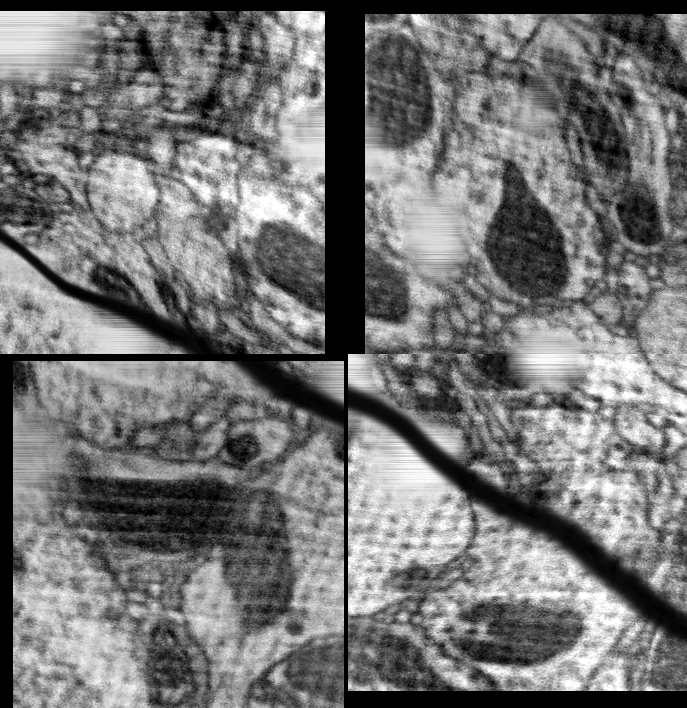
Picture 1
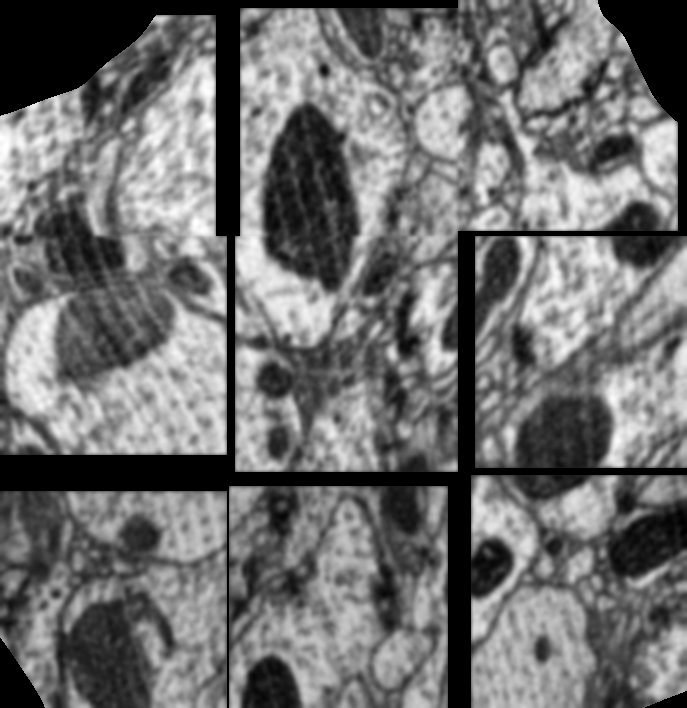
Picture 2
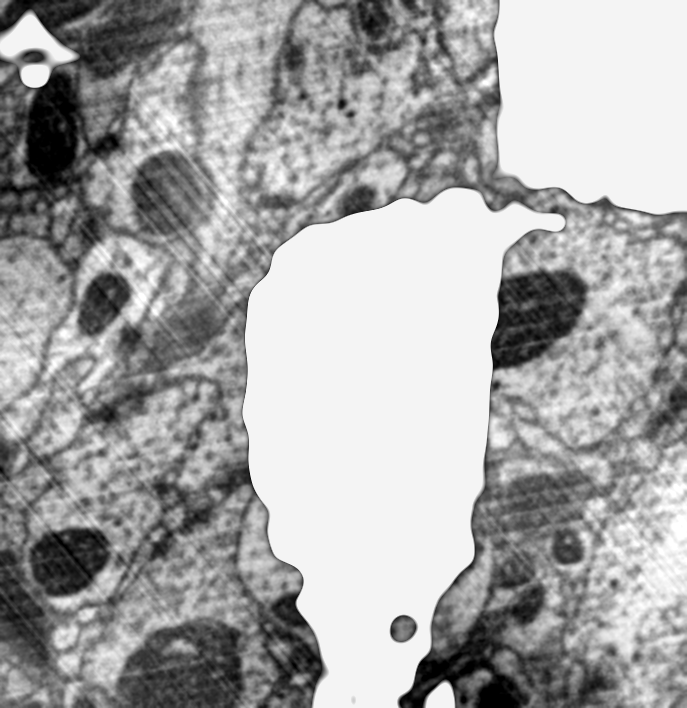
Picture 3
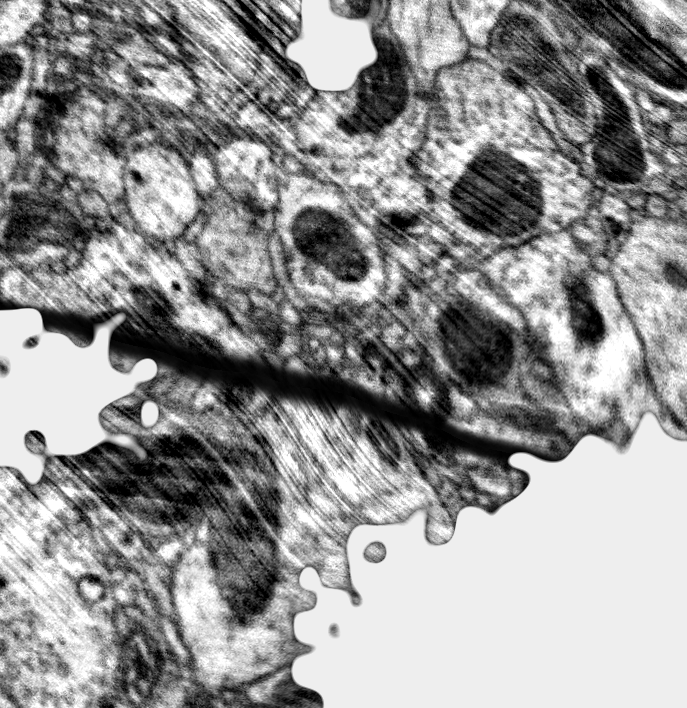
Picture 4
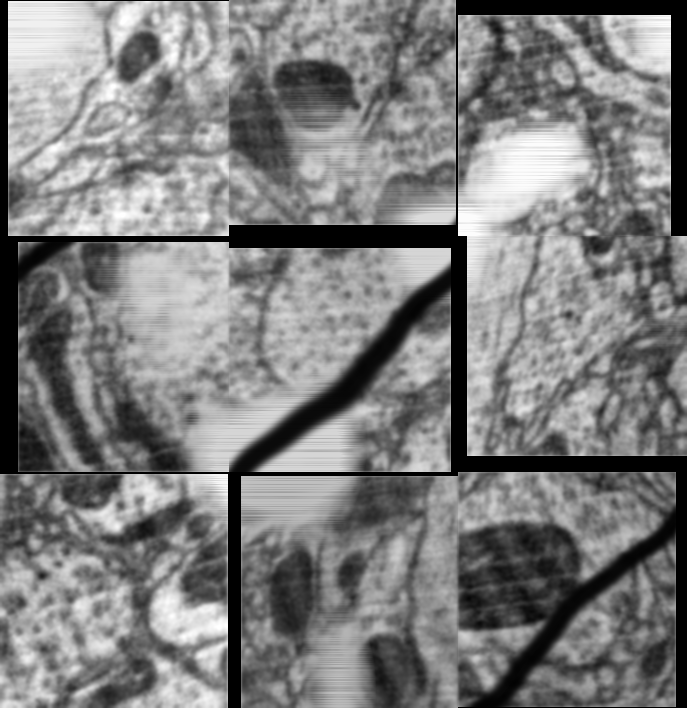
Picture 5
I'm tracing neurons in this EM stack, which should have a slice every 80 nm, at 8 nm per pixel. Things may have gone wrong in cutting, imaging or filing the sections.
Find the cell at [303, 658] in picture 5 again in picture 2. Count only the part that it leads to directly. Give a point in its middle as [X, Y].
[581, 564]

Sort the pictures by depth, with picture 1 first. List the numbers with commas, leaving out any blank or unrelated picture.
1, 4, 2, 3, 5

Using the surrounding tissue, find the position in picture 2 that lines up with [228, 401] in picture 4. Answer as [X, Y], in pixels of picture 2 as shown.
[167, 267]

